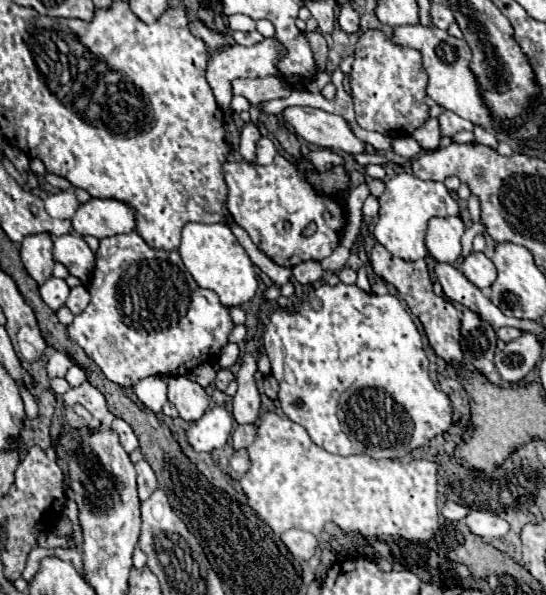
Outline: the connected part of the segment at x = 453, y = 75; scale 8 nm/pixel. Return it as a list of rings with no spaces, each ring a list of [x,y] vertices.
[[[415,24],[415,26],[397,26],[393,30],[393,38],[391,40],[397,46],[419,50],[419,54],[421,54],[421,66],[423,66],[423,70],[429,76],[425,92],[441,108],[451,110],[451,112],[459,114],[461,118],[467,118],[473,124],[479,124],[479,126],[483,126],[487,130],[493,130],[493,128],[499,126],[495,122],[495,118],[491,116],[491,112],[485,108],[485,104],[481,100],[481,94],[477,92],[477,82],[473,80],[473,72],[469,72],[469,46],[465,44],[465,40],[453,38],[445,30],[439,30],[435,26],[425,28],[421,24]]]

